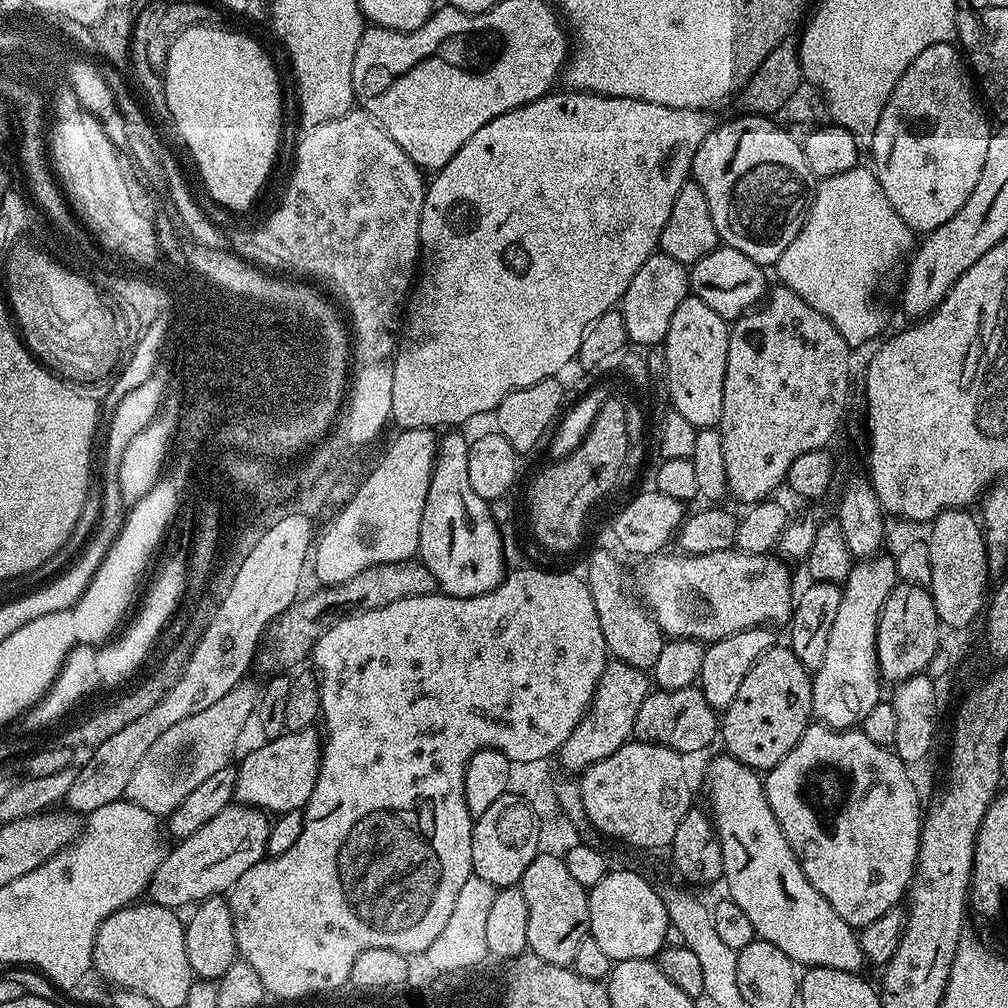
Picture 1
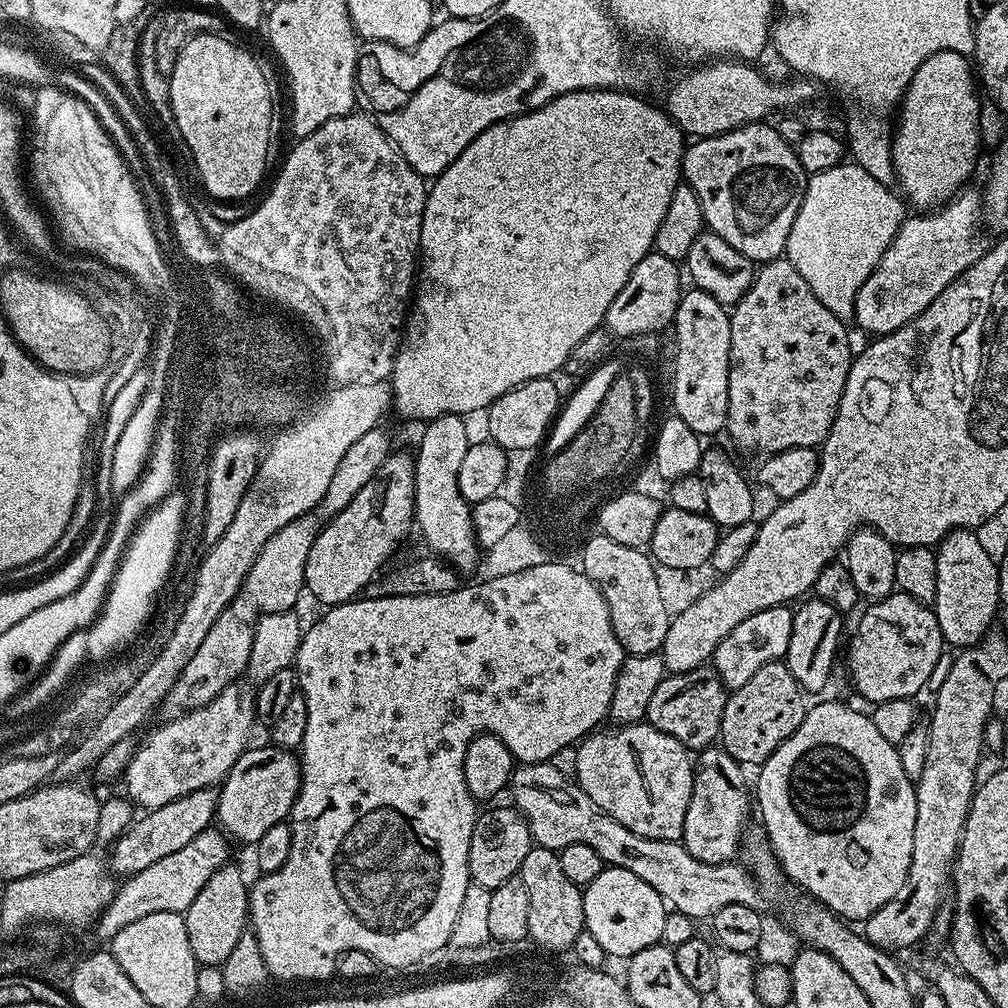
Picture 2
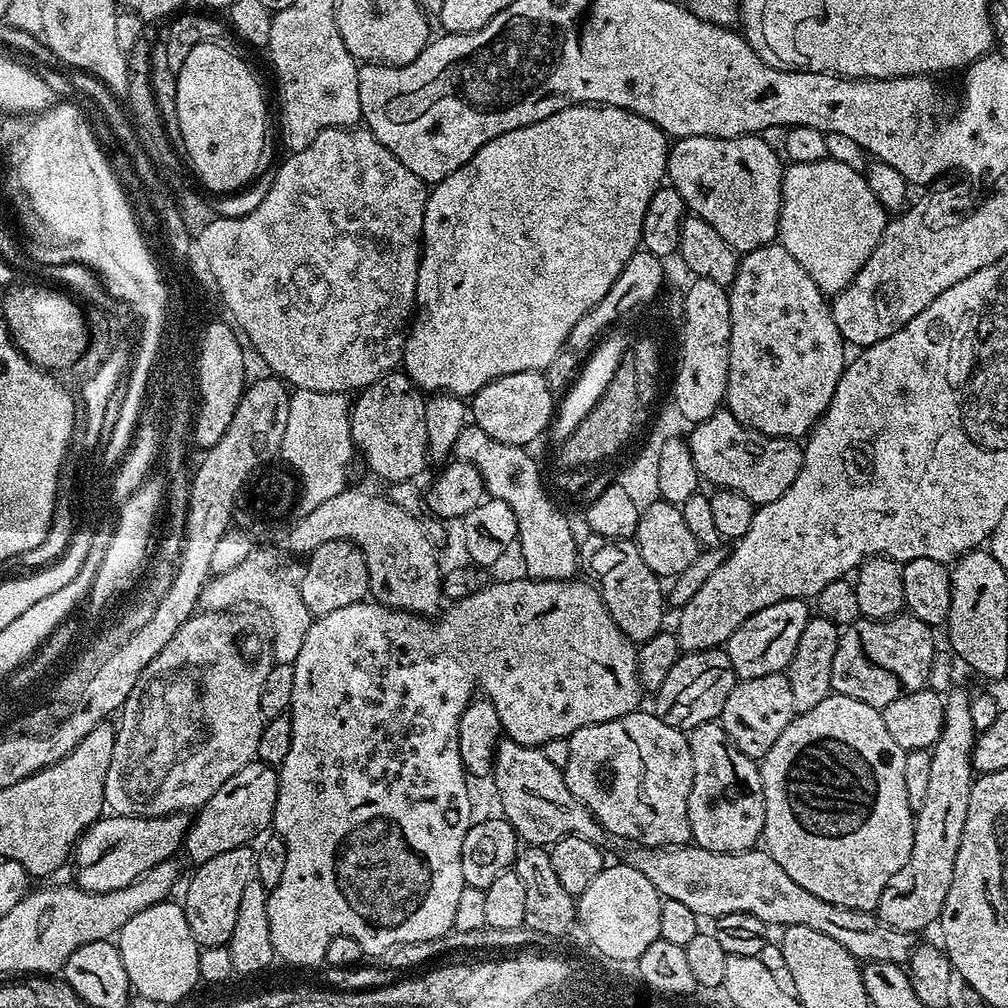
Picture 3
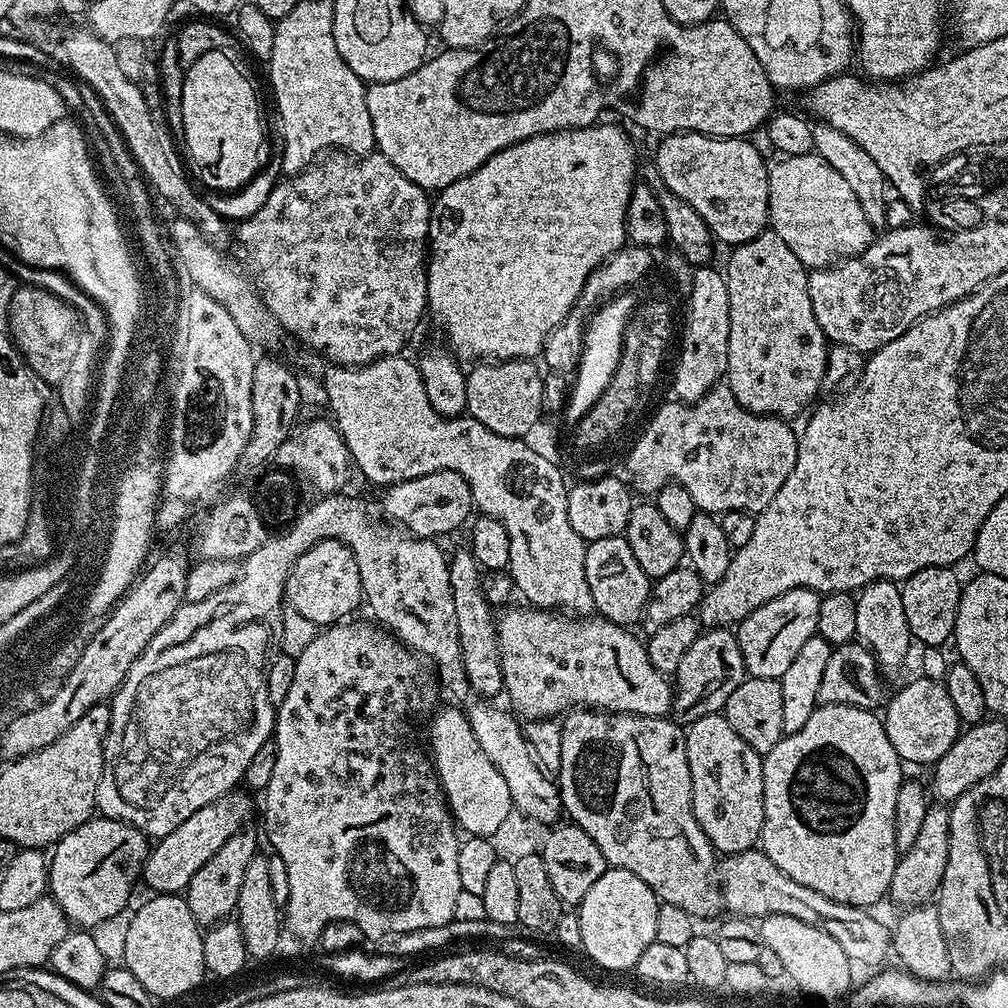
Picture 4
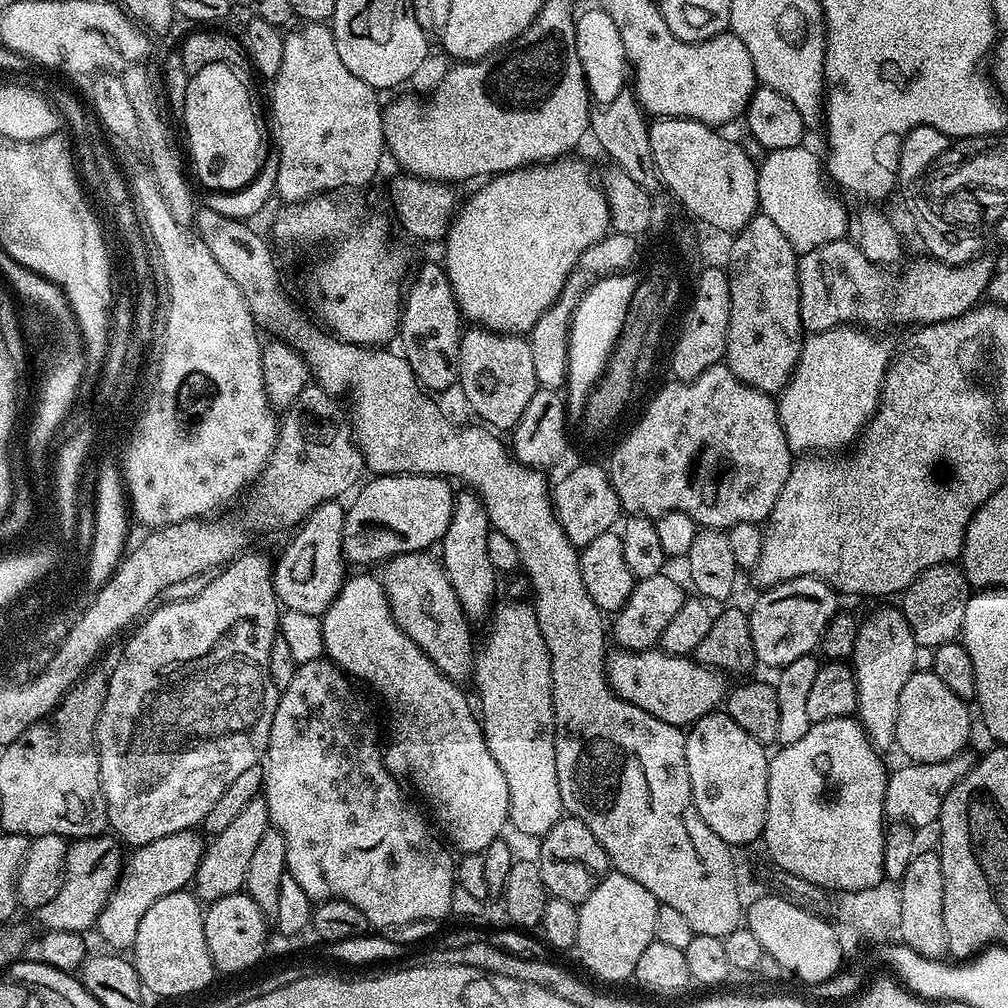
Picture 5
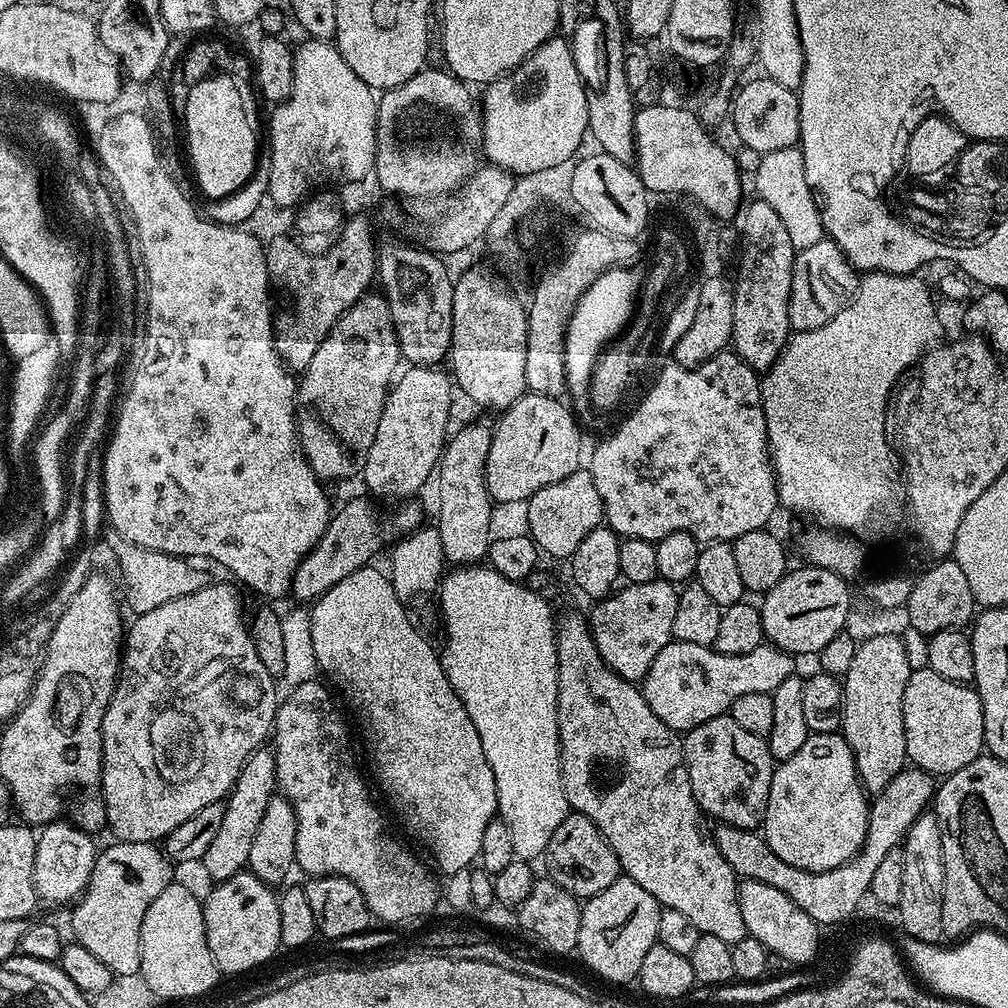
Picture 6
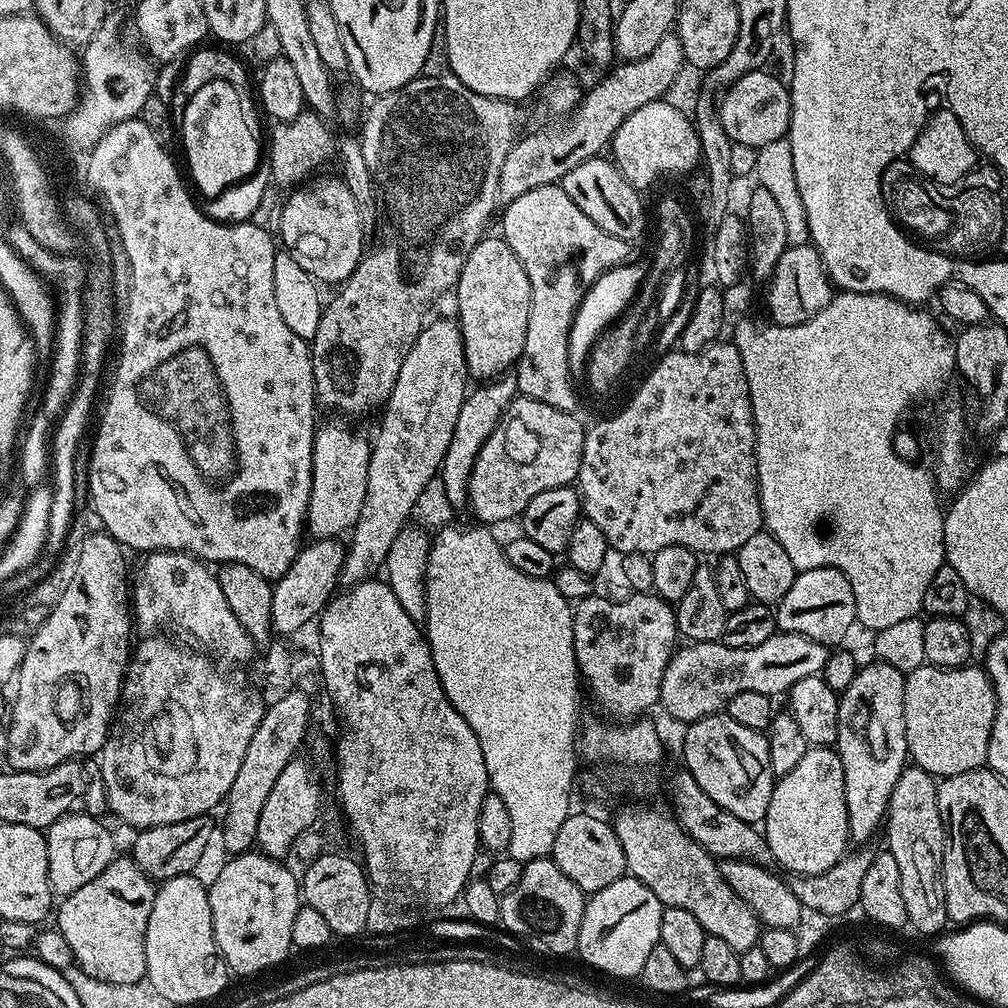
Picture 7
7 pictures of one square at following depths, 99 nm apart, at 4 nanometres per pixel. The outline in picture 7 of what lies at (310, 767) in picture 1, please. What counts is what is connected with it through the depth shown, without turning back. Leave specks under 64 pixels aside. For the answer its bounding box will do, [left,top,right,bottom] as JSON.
[58,854,157,983]

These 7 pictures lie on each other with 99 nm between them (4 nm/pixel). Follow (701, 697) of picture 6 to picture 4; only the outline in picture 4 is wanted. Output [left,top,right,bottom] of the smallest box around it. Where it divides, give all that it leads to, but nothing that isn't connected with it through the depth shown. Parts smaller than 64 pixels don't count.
[495,606,673,721]

